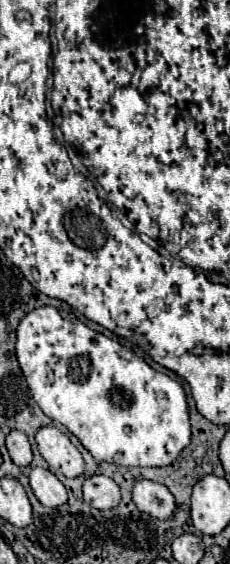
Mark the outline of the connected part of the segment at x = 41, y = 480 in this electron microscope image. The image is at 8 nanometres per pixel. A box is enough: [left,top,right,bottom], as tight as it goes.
[30,467,68,509]

